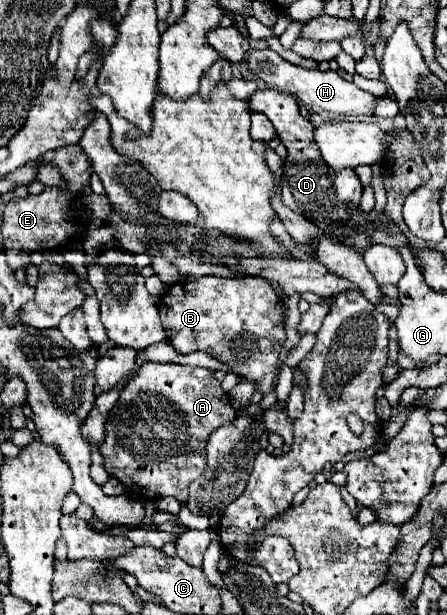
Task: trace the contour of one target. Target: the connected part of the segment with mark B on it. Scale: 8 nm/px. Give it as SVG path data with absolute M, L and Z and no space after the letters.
M203 276L197 282L183 284L181 292L175 292L175 284L161 298L161 324L169 332L169 340L179 354L191 354L203 350L223 364L231 366L237 376L245 380L257 380L257 390L267 394L277 382L277 360L285 344L285 310L279 296L273 292L265 278L217 278Z

